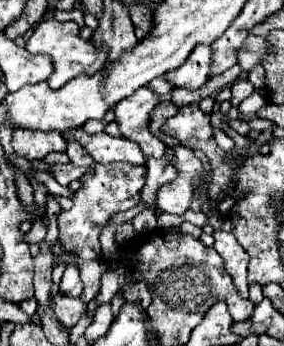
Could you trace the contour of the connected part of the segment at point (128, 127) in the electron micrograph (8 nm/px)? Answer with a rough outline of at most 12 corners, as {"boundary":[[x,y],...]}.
{"boundary":[[148,88],[114,106],[124,138],[146,158],[160,158],[166,144],[150,130],[158,96]]}

